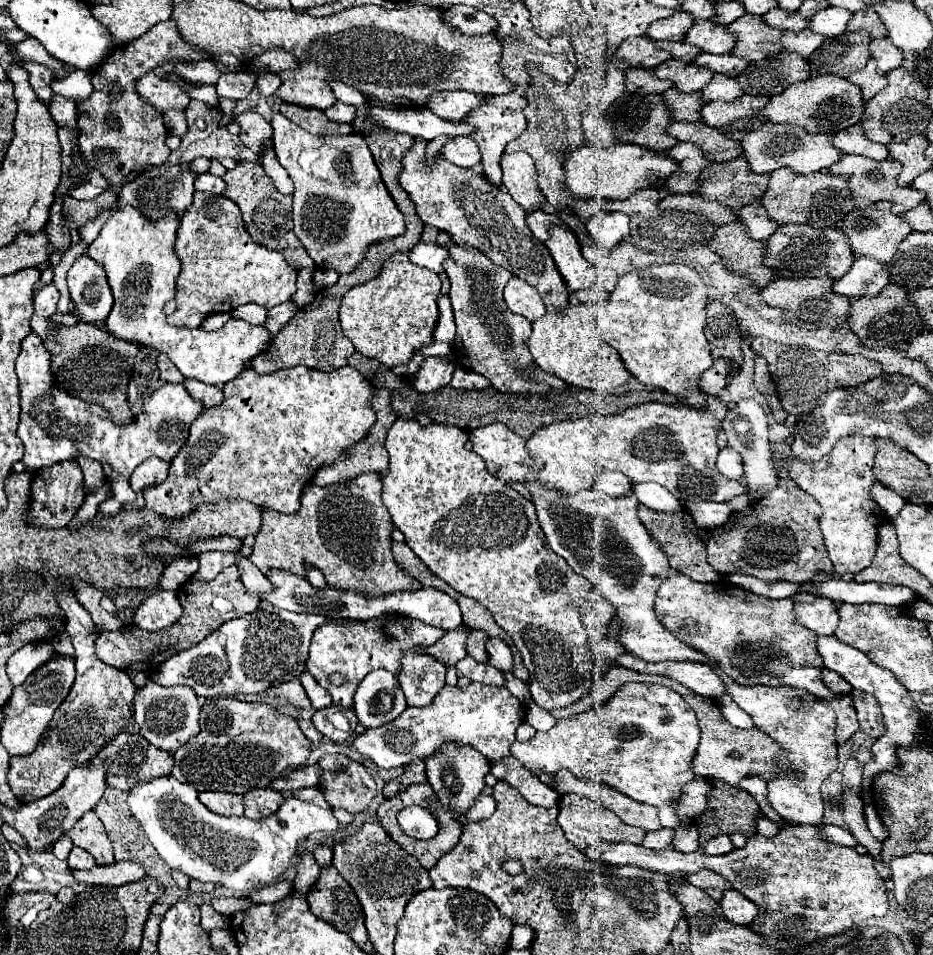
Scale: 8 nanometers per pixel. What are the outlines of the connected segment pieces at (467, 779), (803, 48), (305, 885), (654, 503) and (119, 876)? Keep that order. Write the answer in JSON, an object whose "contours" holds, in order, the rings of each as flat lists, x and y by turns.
{"contours":[[[447,744,441,752,425,760,427,764,427,780,437,794,441,806,451,810,459,820,465,820,469,808,473,808,477,796,485,788,485,774,489,772,489,762,483,754,479,754,471,746,463,744]],[[805,28,799,34,783,32,783,36,781,36,781,46,787,52,795,52,795,54,799,54,803,58,807,58,813,50,817,50,821,42,823,42,823,38,819,34,815,34,815,32,811,32,809,28]],[[305,852,301,856,301,862,297,864,297,878,293,882,295,890,307,898,307,894,311,892,311,886,317,882,317,876,319,876,321,868,319,864,315,862,315,858,311,856,311,852]],[[643,482,643,484,633,484,633,494,639,498,639,502,655,512,679,512,683,506,681,502,675,500,675,496,659,484,653,482]],[[133,860,115,862,111,866,95,864,89,870,71,870,71,874,77,884,85,884,85,886,123,886,145,878,143,866]]]}

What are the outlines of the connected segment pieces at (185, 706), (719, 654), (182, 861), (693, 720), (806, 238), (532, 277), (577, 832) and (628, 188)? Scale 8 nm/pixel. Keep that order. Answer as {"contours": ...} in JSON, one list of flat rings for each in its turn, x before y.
{"contours":[[[149,680,145,686,137,688,137,694,133,698,133,720,139,726,139,734,151,742,153,746,175,752,185,740,197,736,199,732,199,702,197,694,189,686,171,686,165,688,153,680]],[[669,570,669,576,657,590,655,614,659,622,683,644,705,652,729,678,737,684,765,684,765,686,789,686,803,688,817,698,833,696,819,678,823,668,821,656,817,656,817,634,805,628,797,616,793,616,793,600,769,600,753,592,745,592,729,582,703,584,687,578,677,570]],[[161,776,129,790,127,804,133,816,143,824,145,834,157,854,173,868,201,882,213,882,231,890,251,892,273,884,299,856,299,846,307,834,319,830,335,830,339,824,331,810,301,802,289,796,281,808,265,820,249,820,247,816,221,816,209,812,193,786]],[[629,682,603,706,557,720,551,730,537,732,527,742,513,742,511,756,535,774,557,774,567,768,575,778,605,782,637,802,657,806,661,824,665,828,677,828,679,820,673,804,677,804,681,788,695,776,691,760,697,744,697,716,681,694,661,684]],[[779,226,773,236,765,242,765,264,773,268,775,278,821,278,827,276,831,280,841,278,853,264,855,256,851,254,851,246,843,232,835,228,811,228,811,226]],[[415,140,413,148,403,158,403,170,399,174,399,182,415,202,419,218,429,226,451,234,455,244,477,248,493,260,493,264,509,268,513,276,535,286,547,312,563,312,569,306,569,288,565,288,565,280,561,280,547,246,527,228,527,212,521,212,517,202,507,192,493,186,483,174,477,174,471,168,459,168,441,156,427,168,423,156,425,140]],[[565,794,559,798,559,824,565,832,565,838,581,852,585,850,585,846,595,844,597,840,605,840,605,842,625,840,625,842,641,844,641,840,645,838,645,832,641,828,627,826,625,822,621,822,621,818,617,814,613,814,607,808,603,808,601,804,595,804,593,800,577,796,577,794]],[[617,144,609,148,593,148,581,146,563,158,563,188,577,198,607,198,607,200,625,200,635,190,641,188,657,188,677,164,665,156,663,152,653,152,647,148,639,148,637,144]]]}

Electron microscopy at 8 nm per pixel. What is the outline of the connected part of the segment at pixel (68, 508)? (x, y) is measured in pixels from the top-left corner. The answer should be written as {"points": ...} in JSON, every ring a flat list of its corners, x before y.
{"points":[[65,460,61,464,53,464,49,468,41,468,33,474,33,484,31,484,31,500,29,500,29,512,27,512,27,522,33,524,35,528,63,528,77,512,77,508,85,500,85,490,83,490,83,480,81,480,81,468,77,462]]}

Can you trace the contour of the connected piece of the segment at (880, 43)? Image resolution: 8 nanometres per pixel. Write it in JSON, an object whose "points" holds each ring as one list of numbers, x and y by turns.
{"points":[[887,38,871,40,869,42,869,52,871,52,871,58,875,58,875,62,877,62,877,70,881,70,883,74,901,66,903,56]]}

